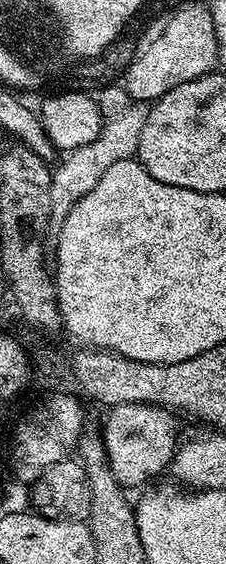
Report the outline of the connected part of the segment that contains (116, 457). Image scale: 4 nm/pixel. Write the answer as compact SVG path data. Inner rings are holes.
M123 400L107 414L103 422L101 441L107 449L112 474L124 488L139 486L170 467L180 445L176 415L162 404L150 406L139 400ZM175 417L175 418L174 418Z

